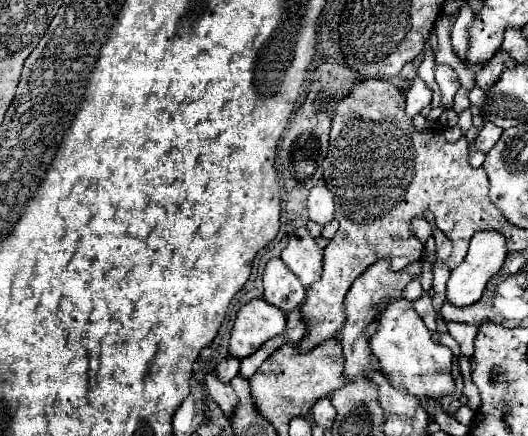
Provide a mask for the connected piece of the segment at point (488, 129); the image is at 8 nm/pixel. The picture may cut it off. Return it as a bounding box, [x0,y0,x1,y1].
[475,122,501,152]

